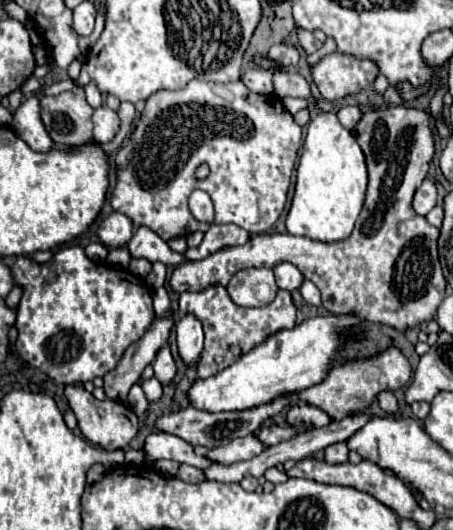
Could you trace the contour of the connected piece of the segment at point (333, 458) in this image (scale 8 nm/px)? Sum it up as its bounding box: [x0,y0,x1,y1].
[325,443,349,463]

